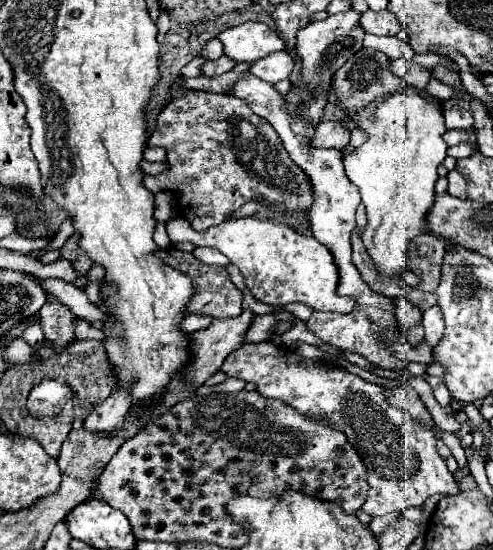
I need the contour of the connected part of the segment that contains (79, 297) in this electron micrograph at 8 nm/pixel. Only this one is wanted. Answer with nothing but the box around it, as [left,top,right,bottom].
[43,278,105,322]

